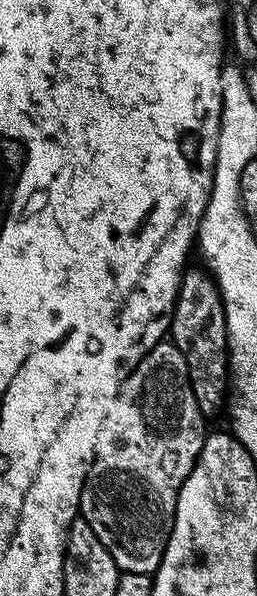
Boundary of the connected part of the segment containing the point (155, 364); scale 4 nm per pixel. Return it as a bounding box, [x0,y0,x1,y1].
[79,339,206,575]

